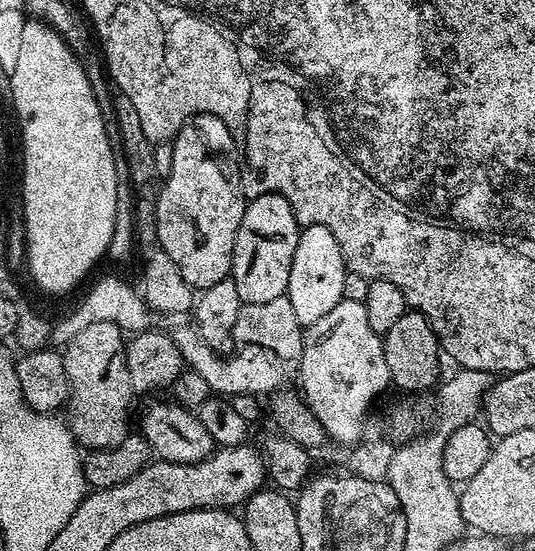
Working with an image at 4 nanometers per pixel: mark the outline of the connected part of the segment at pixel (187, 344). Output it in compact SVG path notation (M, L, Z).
M193 325L177 327L171 331L171 336L184 359L184 366L190 371L201 374L203 381L207 381L209 390L214 396L232 397L249 394L269 397L282 386L282 368L259 349L241 347L226 355L212 351L201 339L199 331Z

